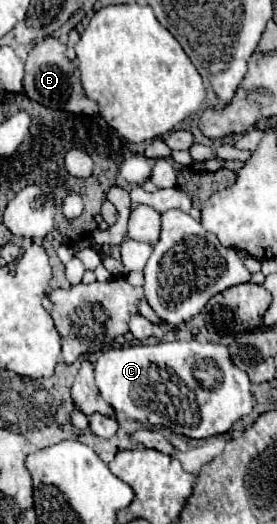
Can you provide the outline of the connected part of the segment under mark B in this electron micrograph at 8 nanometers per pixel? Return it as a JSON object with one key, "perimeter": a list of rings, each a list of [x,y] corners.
{"perimeter":[[[47,37],[45,41],[37,43],[27,61],[25,61],[25,79],[23,79],[23,89],[25,95],[29,95],[29,99],[51,107],[51,109],[63,109],[63,111],[71,111],[77,115],[97,115],[97,103],[91,101],[83,89],[81,89],[81,81],[79,81],[79,69],[75,67],[75,63],[71,63],[65,55],[65,45],[59,43],[55,37]]]}

